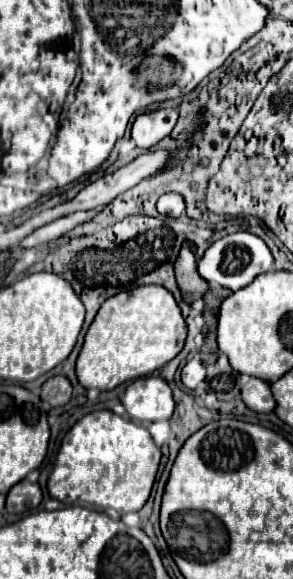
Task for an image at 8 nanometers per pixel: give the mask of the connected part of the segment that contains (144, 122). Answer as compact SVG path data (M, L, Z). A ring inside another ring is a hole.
M170 108L138 116L132 126L132 138L136 146L144 150L152 148L154 144L158 144L162 138L166 138L172 132L176 120L178 120L178 114Z

